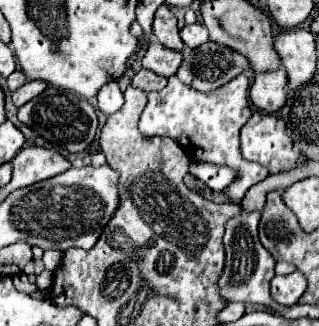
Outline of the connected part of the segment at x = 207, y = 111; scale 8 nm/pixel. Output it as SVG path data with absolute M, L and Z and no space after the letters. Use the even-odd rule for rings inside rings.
M242 73L212 93L200 93L192 89L190 85L182 83L178 77L170 77L164 89L148 93L148 103L138 123L138 129L142 135L146 137L166 135L178 141L186 151L194 151L196 155L190 155L190 157L196 163L226 165L232 171L236 171L236 179L222 191L222 195L234 203L240 203L244 193L254 183L262 181L266 175L269 175L265 167L242 159L240 147L238 147L240 129L252 115L252 107L248 103L248 85L250 81Z

